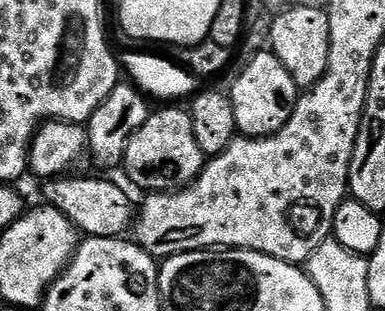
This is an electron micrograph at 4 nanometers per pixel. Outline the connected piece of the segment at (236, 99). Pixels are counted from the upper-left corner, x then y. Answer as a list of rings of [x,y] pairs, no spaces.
[[[261,51],[241,69],[241,79],[233,83],[229,96],[233,103],[236,130],[244,137],[269,137],[289,123],[301,90],[297,83],[293,83],[293,75],[285,71],[281,59],[277,59],[275,53]]]

